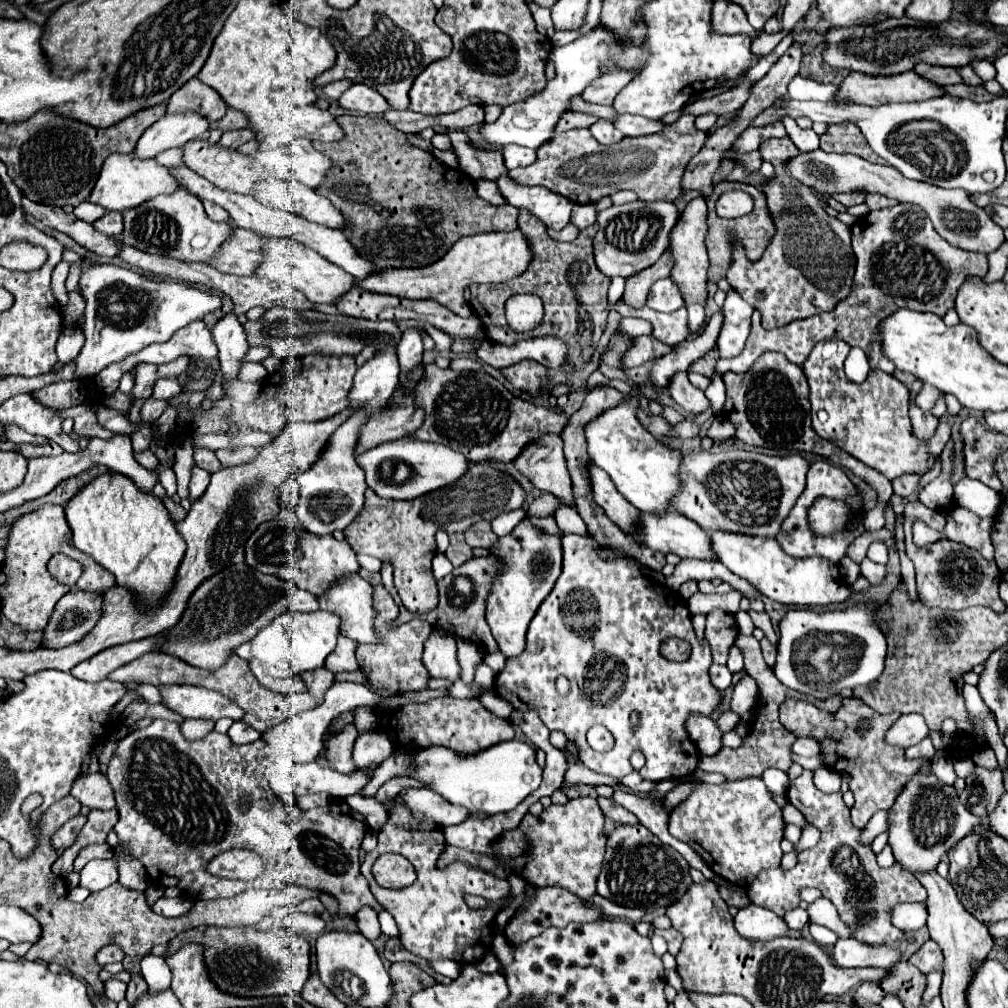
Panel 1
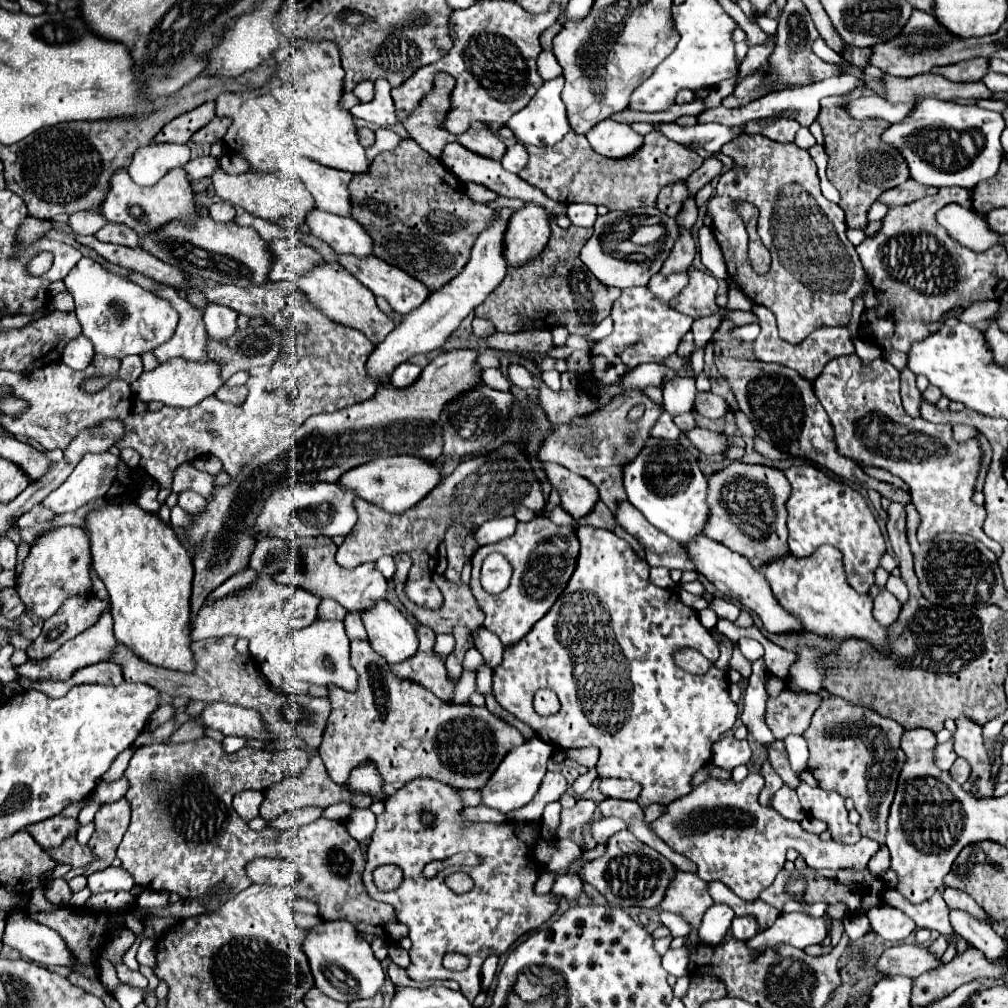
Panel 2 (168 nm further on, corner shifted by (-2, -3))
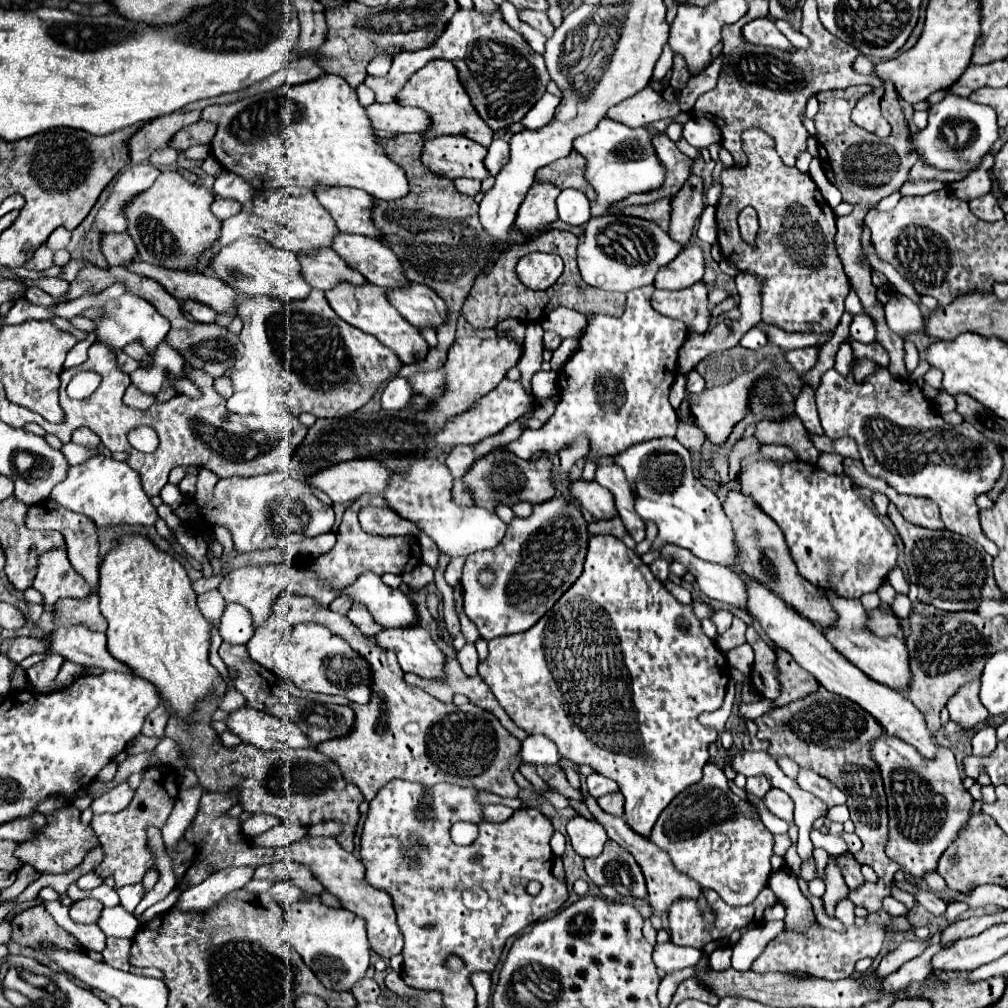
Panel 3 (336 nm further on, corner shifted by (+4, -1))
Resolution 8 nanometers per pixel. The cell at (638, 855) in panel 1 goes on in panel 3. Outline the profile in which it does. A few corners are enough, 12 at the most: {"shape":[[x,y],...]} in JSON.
{"shape":[[614,841],[586,858],[588,877],[620,895],[646,897],[638,863]]}

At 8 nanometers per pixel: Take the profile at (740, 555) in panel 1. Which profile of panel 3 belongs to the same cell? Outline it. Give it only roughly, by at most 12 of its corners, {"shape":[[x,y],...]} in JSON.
{"shape":[[824,593],[838,613],[826,639],[872,681],[906,693],[906,645],[864,627],[860,599]]}

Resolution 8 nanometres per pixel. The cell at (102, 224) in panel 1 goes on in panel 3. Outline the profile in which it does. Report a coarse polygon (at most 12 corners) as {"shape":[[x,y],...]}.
{"shape":[[102,237],[102,253],[112,267],[126,267],[138,257],[132,237]]}

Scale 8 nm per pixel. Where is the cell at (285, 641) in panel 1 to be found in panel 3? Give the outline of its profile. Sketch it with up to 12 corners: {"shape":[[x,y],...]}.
{"shape":[[320,623],[274,649],[304,691],[368,703],[372,669]]}

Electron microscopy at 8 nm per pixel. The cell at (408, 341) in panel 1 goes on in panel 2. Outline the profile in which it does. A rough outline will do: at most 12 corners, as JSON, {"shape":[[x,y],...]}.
{"shape":[[402,363],[394,369],[390,383],[408,387],[422,373],[414,363]]}

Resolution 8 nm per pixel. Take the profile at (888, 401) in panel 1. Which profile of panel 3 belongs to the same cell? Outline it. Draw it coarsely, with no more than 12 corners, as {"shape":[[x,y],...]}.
{"shape":[[824,373],[826,437],[852,437],[872,477],[940,505],[988,555],[976,497],[1000,443],[952,427],[908,379]]}

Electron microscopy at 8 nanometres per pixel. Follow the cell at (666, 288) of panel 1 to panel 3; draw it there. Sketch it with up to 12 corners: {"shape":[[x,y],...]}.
{"shape":[[686,245],[658,271],[654,287],[676,291],[704,275],[700,245]]}

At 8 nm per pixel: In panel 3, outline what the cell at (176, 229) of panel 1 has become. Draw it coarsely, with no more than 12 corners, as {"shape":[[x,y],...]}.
{"shape":[[258,237],[216,251],[212,269],[246,295],[312,293],[296,255]]}

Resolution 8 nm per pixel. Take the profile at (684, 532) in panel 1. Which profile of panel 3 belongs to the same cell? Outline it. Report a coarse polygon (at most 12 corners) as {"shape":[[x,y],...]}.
{"shape":[[744,573],[766,635],[822,687],[858,703],[926,759],[924,715],[840,655],[816,625]]}

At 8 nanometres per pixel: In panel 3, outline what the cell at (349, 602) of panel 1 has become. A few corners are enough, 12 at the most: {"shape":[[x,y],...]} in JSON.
{"shape":[[384,629],[376,641],[404,671],[444,679],[446,655],[426,629]]}

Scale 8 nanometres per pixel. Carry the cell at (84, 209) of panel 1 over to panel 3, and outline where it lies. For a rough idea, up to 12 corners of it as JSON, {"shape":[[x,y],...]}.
{"shape":[[58,227],[46,241],[52,251],[70,243],[70,231]]}

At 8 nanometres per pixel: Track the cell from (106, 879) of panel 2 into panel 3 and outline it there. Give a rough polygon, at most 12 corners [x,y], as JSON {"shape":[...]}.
{"shape":[[92,871],[78,879],[78,887],[90,891],[104,881]]}

